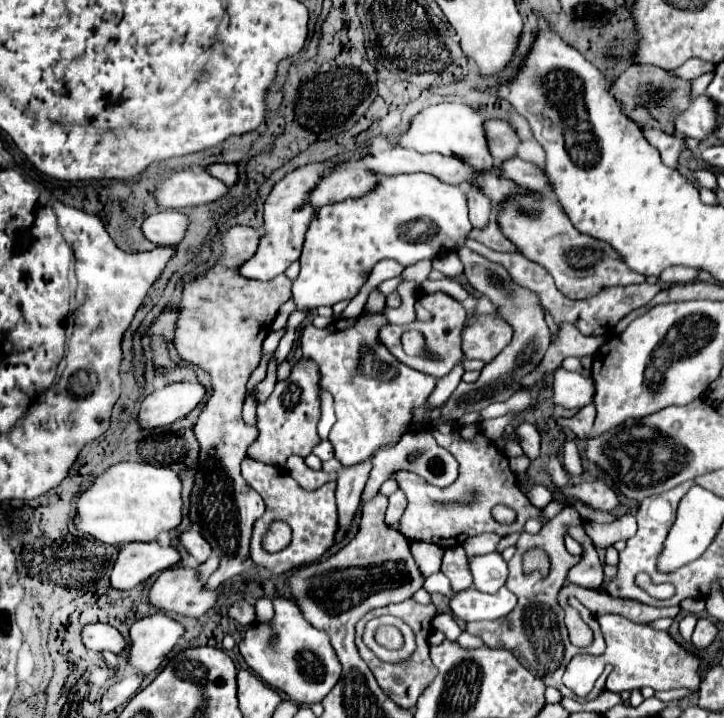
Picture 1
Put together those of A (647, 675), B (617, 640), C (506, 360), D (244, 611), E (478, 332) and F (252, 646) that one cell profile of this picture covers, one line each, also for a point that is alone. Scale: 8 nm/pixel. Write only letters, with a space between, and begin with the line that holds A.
A B
C
D
E
F

